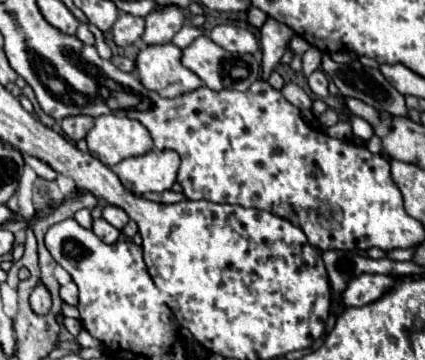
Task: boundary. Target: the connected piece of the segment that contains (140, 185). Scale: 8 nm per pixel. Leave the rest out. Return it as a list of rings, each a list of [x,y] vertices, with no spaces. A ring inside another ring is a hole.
[[[150,150],[142,156],[124,158],[112,172],[120,178],[124,188],[136,194],[144,192],[164,192],[176,182],[176,172],[180,158],[172,150]]]

